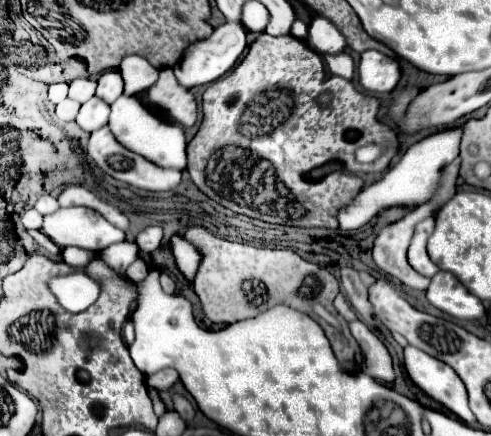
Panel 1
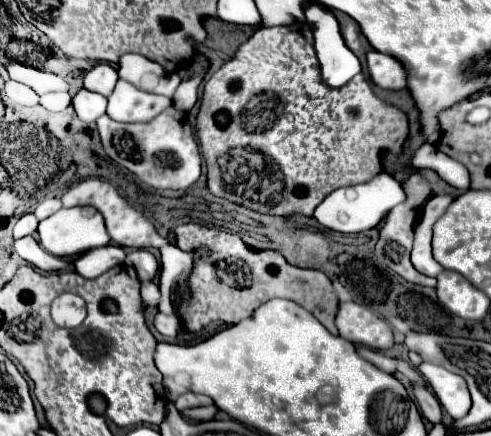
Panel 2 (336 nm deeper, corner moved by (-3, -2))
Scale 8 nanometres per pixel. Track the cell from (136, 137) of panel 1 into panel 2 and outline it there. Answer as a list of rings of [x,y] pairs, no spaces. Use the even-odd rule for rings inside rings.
[[[118,79],[112,95],[108,97],[108,115],[122,123],[144,123],[154,119],[160,111],[170,107],[170,99],[154,93],[144,93],[132,83]]]

